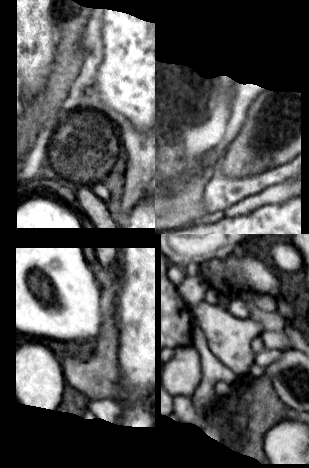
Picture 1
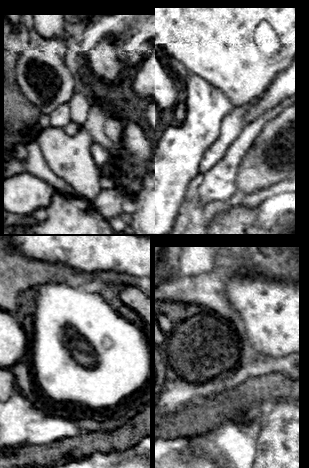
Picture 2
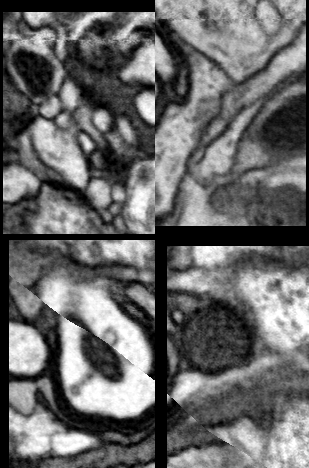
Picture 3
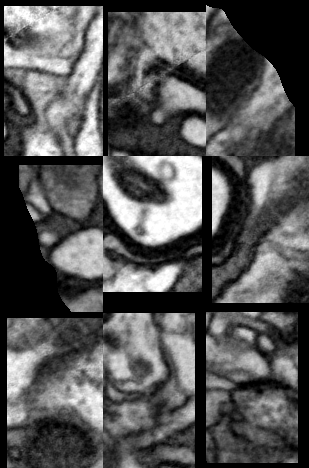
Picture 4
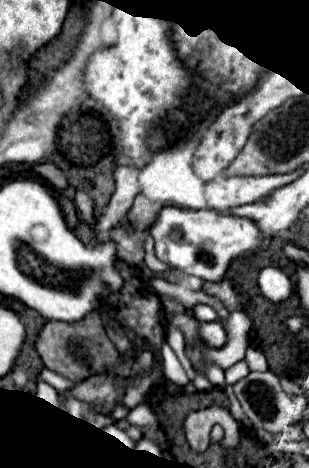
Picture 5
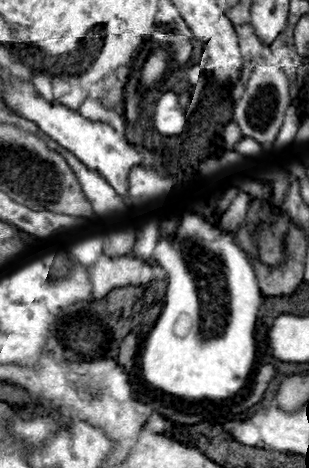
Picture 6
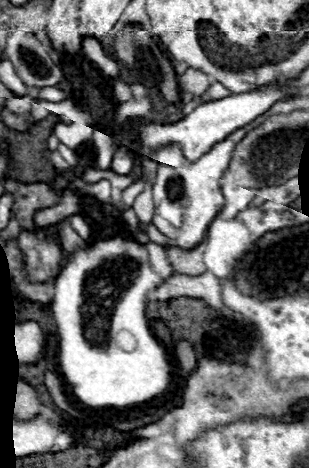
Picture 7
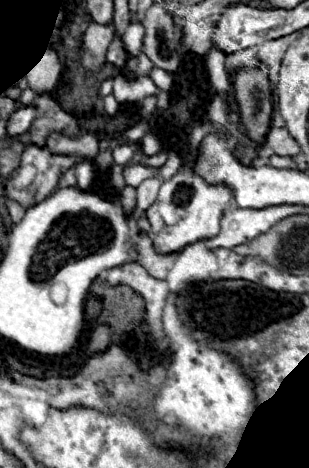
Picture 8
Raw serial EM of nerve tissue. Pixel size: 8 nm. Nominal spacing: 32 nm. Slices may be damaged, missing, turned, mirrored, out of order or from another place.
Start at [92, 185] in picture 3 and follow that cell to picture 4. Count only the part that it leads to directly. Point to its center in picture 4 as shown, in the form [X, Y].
[284, 368]

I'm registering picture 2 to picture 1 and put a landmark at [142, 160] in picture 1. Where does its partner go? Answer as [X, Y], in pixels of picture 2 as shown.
[203, 289]

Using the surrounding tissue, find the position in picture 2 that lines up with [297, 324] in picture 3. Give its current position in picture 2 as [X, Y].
[284, 332]

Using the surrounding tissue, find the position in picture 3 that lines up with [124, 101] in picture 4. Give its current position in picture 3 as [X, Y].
[104, 43]

